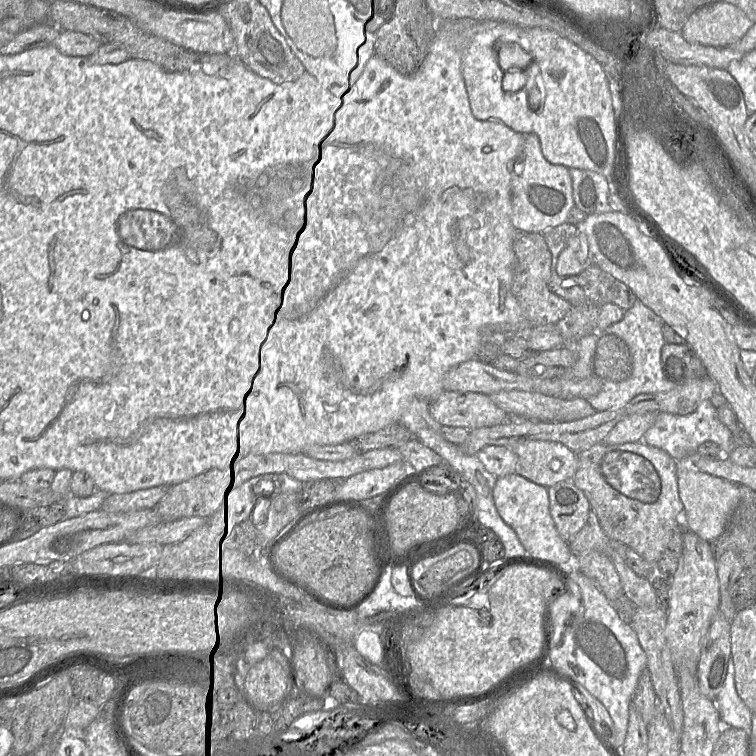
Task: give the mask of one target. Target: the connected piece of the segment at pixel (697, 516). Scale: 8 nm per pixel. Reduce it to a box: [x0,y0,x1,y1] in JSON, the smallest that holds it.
[677,463,740,543]

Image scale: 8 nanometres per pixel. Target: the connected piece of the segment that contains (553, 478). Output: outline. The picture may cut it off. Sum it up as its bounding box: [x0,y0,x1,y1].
[511,440,578,488]

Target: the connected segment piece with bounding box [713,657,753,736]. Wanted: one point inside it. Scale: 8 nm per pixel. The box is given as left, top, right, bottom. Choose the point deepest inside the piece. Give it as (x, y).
(733, 712)

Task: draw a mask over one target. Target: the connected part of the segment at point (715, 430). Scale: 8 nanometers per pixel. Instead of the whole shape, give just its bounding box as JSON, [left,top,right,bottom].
[642,400,732,462]

